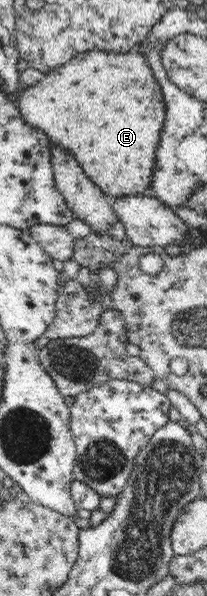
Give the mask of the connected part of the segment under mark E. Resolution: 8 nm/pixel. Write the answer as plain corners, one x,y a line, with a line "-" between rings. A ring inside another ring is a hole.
90,50
78,54
51,71
44,73
35,85
20,92
16,103
22,120
39,128
54,145
72,152
86,177
109,198
147,194
152,186
156,148
166,118
161,88
147,63
147,57
136,51
105,52

